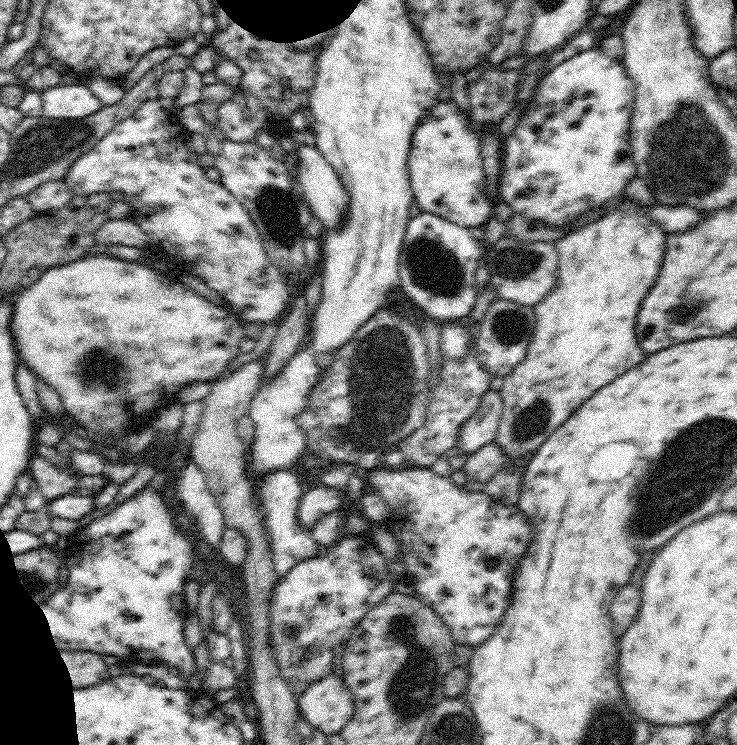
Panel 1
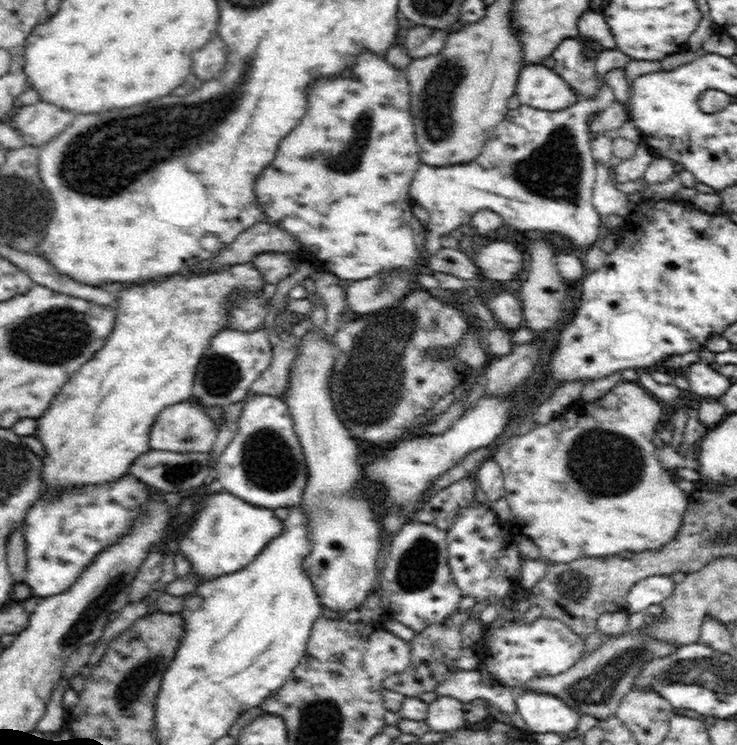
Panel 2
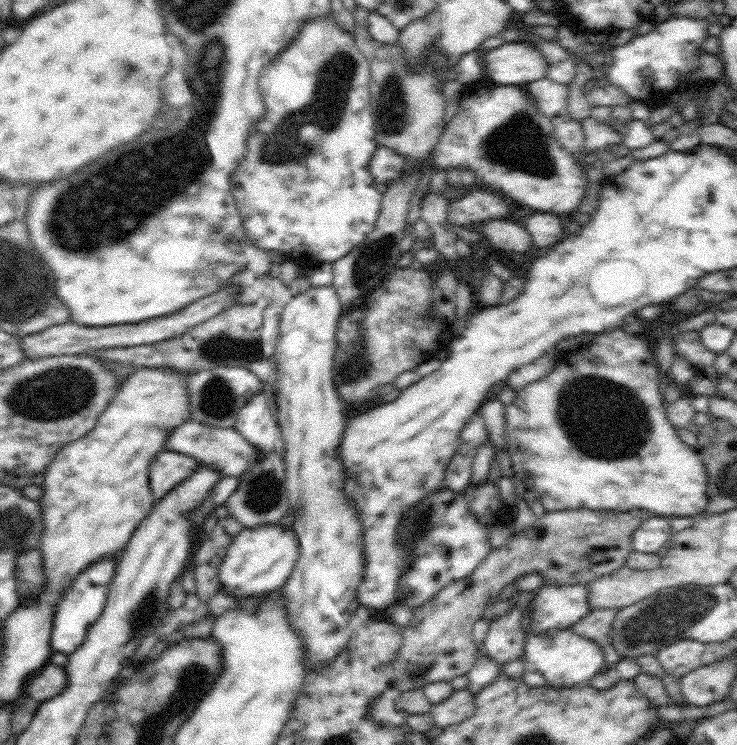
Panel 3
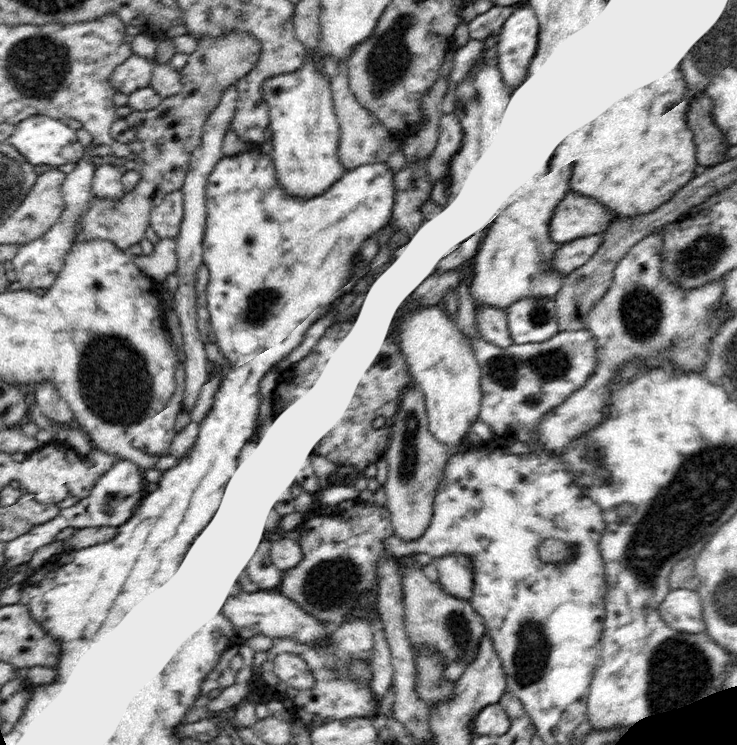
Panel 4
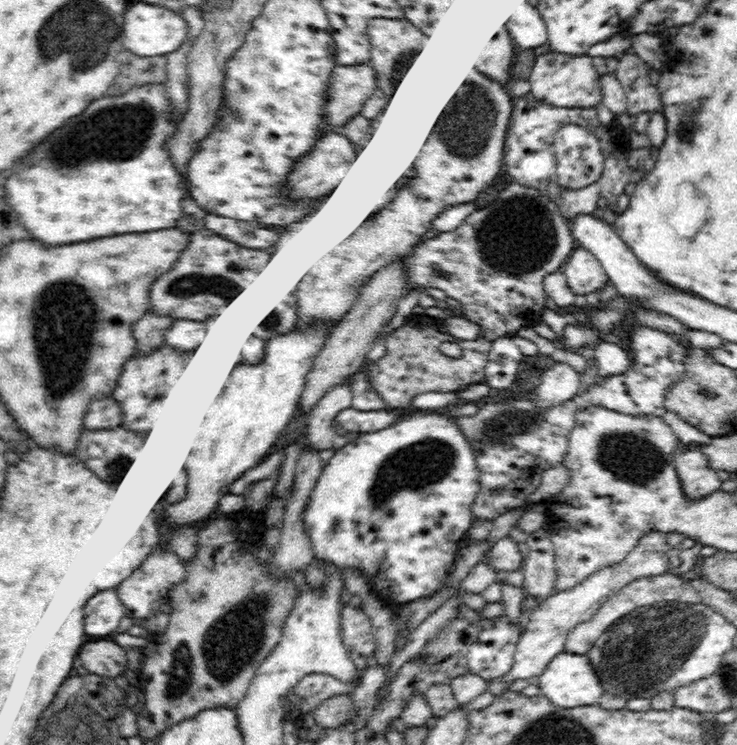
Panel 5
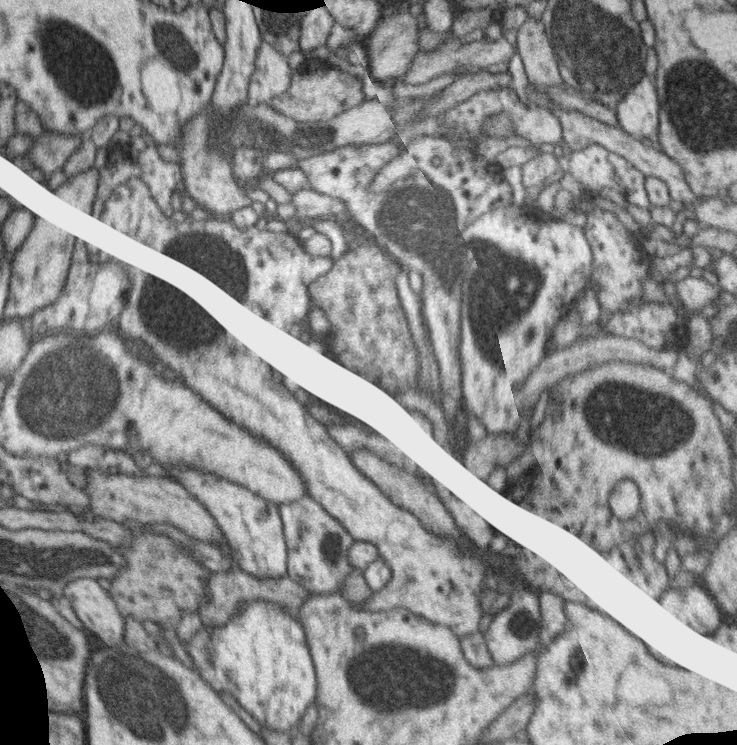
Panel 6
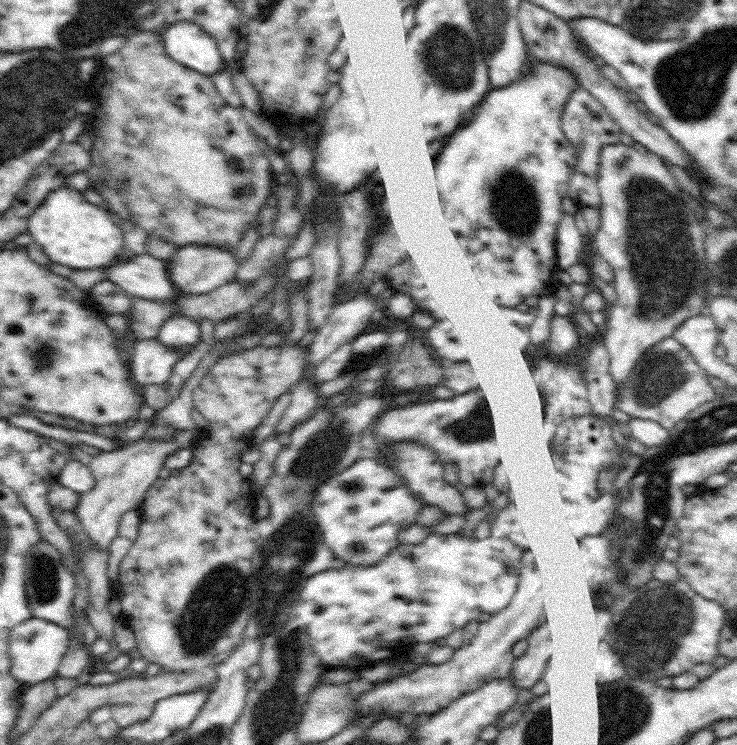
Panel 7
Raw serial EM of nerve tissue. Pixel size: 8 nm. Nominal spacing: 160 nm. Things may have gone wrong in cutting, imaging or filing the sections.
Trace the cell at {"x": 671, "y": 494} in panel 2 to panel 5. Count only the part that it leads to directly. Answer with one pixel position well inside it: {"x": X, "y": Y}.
{"x": 628, "y": 492}

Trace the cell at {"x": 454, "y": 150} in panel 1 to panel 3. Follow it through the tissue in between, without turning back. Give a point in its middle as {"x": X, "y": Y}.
{"x": 261, "y": 560}

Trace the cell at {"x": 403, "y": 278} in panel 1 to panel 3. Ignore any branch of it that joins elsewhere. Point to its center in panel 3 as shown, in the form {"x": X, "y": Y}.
{"x": 263, "y": 495}

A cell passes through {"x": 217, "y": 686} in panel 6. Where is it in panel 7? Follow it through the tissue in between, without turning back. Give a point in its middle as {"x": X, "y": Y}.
{"x": 72, "y": 233}

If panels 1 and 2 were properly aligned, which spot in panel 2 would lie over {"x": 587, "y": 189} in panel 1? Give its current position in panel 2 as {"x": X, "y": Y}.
{"x": 101, "y": 478}

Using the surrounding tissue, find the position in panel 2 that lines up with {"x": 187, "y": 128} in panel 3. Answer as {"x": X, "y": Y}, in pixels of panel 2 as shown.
{"x": 211, "y": 94}

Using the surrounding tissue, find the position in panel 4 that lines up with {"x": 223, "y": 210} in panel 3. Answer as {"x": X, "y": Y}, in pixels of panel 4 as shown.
{"x": 604, "y": 503}

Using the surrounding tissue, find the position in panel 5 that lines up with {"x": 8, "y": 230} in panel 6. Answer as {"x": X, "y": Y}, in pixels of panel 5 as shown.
{"x": 594, "y": 38}

